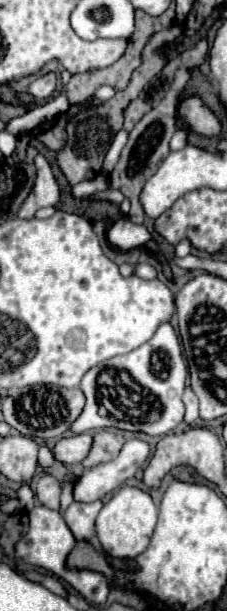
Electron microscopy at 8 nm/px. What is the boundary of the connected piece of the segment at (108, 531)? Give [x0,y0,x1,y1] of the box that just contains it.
[97,486,157,558]

